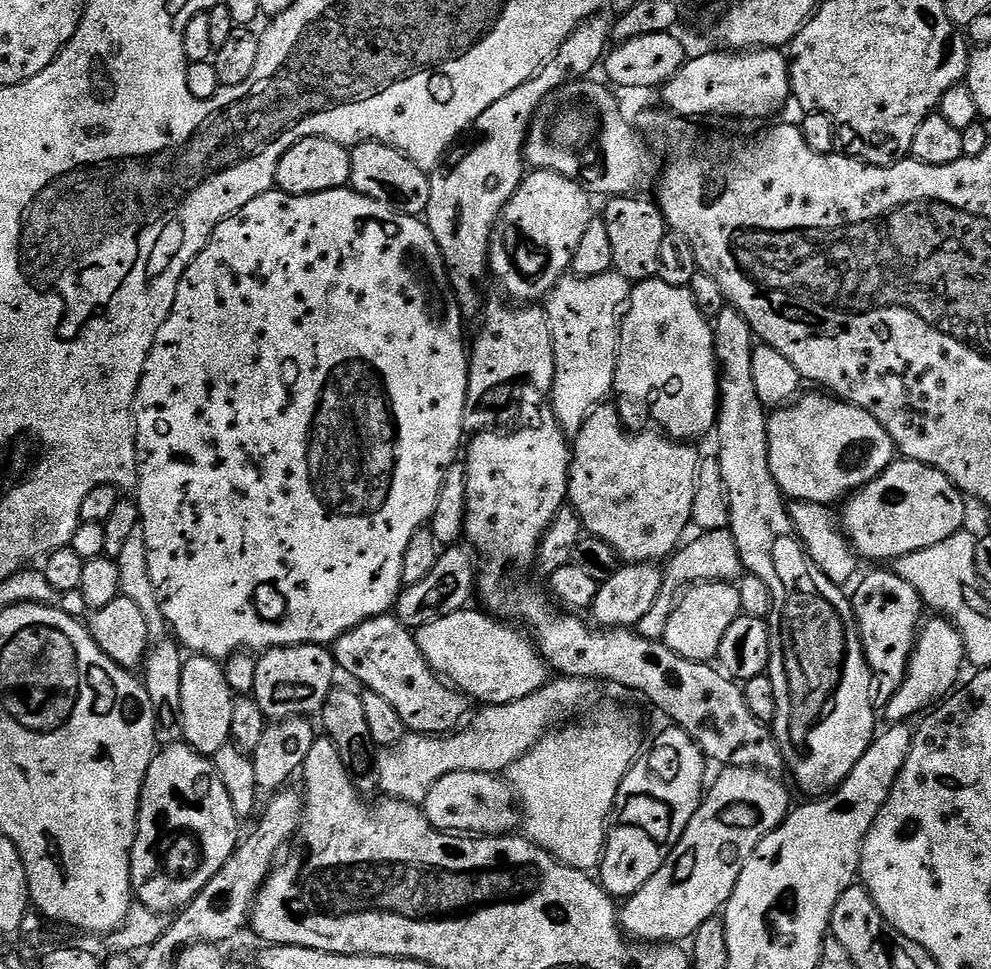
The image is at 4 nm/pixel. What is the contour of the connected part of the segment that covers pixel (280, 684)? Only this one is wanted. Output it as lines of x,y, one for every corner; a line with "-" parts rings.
294,644
267,649
257,659
255,690
252,693
264,716
273,721
312,716
319,713
335,687
338,667
333,651
321,644

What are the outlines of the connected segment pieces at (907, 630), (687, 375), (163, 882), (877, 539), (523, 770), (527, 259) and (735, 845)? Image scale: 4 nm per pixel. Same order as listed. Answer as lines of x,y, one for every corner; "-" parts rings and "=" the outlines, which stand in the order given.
895,571
872,572
869,576
859,577
860,585
856,588
856,593
851,593
852,609
856,611
856,625
860,631
860,641
864,644
864,653
868,659
868,668
872,672
872,690
874,700
877,705
884,706
894,693
903,684
905,669
912,656
912,649
916,645
918,629
922,624
920,618
920,608
922,601
916,588
897,576
=
653,278
651,280
639,281
631,289
626,311
618,324
618,339
620,341
620,350
616,354
616,383
615,391
629,392
636,400
649,400
652,403
652,416
661,424
663,431
671,439
677,442
695,441
695,436
704,436
713,431
716,426
716,417
720,410
720,377
716,367
716,347
714,346
714,334
712,333
712,324
703,308
698,306
698,302
692,297
692,289
688,286
678,284
667,284
665,280
=
168,742
157,751
150,762
140,795
140,813
132,847
130,874
135,899
158,913
172,914
185,908
226,866
242,839
241,821
222,786
215,763
183,742
=
903,458
893,459
892,465
885,469
868,484
856,489
847,497
843,505
842,527
857,553
868,560
888,560
895,562
906,554
914,554
918,550
926,550
926,546
934,546
955,532
965,527
964,519
968,516
968,504
963,492
956,487
946,474
942,474
929,464
917,460
=
614,706
600,707
580,727
556,731
545,733
543,739
522,759
516,760
508,769
508,776
520,795
525,835
564,864
590,872
597,869
603,860
607,829
616,805
617,792
622,778
639,757
639,737
642,732
634,717
=
532,170
524,177
516,193
504,208
504,215
496,223
492,234
490,249
490,268
500,279
500,284
512,296
517,296
520,302
536,302
547,297
548,293
565,279
566,273
572,267
572,259
578,250
578,242
582,242
582,234
590,226
594,218
592,212
593,197
589,195
583,184
566,178
557,172
=
731,766
725,767
721,772
724,773
713,784
711,781
694,818
690,818
690,826
686,826
682,838
674,846
658,874
654,874
654,878
650,878
650,882
646,882
642,890
623,901
618,915
623,931
629,937
636,936
632,938
650,944
684,942
680,940
687,941
695,937
707,920
721,915
730,894
734,894
734,886
738,882
738,874
742,874
742,866
746,866
758,842
762,842
766,834
770,834
788,817
788,792
776,781
777,777
773,773
759,768

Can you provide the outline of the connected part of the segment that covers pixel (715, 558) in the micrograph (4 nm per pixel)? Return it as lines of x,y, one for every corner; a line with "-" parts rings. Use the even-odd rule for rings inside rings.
731,531
700,532
697,537
697,540
690,541
691,539
689,539
667,561
662,590
658,590
658,598
654,598
654,606
650,606
650,614
646,614
646,618
642,618
642,622
638,626
640,635
651,640
663,641
666,634
666,622
670,622
670,614
674,607
674,597
683,593
685,588
702,580
732,582
741,575
740,556
736,552
736,541
732,539

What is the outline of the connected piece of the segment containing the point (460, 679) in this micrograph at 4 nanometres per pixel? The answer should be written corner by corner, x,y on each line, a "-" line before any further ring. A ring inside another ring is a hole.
465,606
458,612
439,616
426,622
421,628
415,629
416,641
432,668
469,697
477,696
481,705
509,704
518,698
526,698
526,694
534,694
534,690
538,690
543,684
548,683
550,665
541,655
533,637
527,631
517,627
515,623
501,622
487,611
479,611
475,612
472,606

